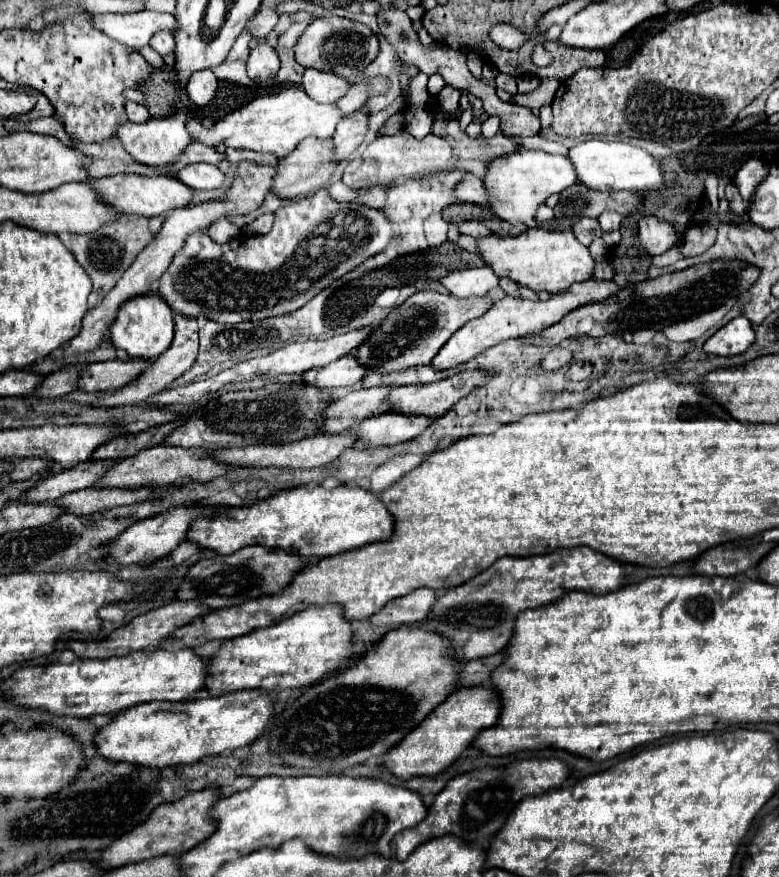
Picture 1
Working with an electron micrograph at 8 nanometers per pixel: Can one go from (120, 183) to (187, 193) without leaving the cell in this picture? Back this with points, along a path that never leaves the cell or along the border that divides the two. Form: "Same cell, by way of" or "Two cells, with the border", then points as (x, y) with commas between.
Same cell, by way of (153, 187)

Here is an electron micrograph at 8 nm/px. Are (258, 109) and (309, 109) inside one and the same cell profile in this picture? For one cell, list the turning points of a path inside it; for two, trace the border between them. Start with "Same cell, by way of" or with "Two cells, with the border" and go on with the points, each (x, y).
Same cell, by way of (283, 113)

